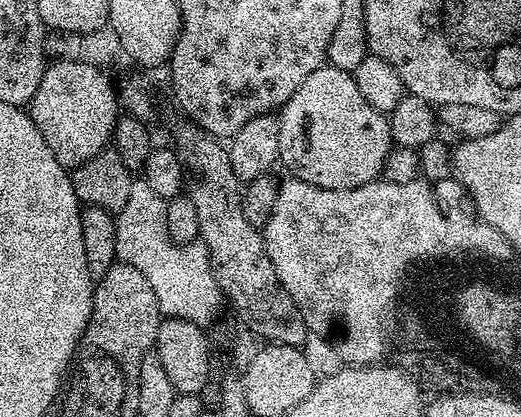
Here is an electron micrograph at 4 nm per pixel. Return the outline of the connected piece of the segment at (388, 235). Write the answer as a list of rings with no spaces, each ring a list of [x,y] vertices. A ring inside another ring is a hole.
[[[378,179],[354,189],[324,189],[323,187],[315,187],[306,181],[288,180],[280,182],[275,199],[275,211],[271,211],[271,219],[263,230],[265,246],[269,252],[271,263],[275,267],[275,275],[279,275],[279,283],[288,291],[294,303],[304,310],[305,317],[308,317],[308,321],[312,322],[313,329],[324,330],[330,325],[340,324],[344,329],[343,352],[345,356],[349,357],[353,365],[359,367],[371,365],[373,357],[381,356],[385,350],[387,328],[392,322],[398,281],[401,281],[406,265],[416,258],[420,258],[424,263],[428,262],[437,253],[437,249],[441,249],[441,245],[449,245],[449,229],[445,229],[445,225],[441,225],[441,217],[437,217],[437,211],[442,206],[438,199],[433,198],[433,193],[429,190],[432,188],[424,180],[415,183],[387,183],[383,179]]]

